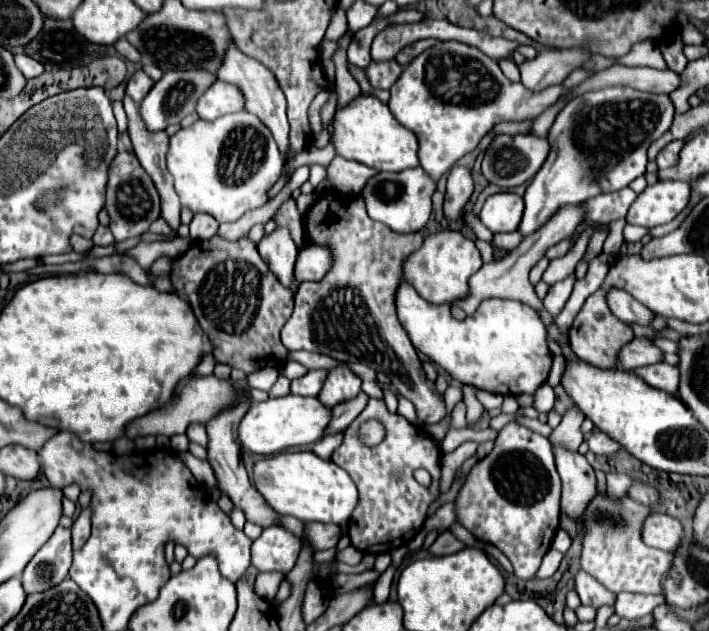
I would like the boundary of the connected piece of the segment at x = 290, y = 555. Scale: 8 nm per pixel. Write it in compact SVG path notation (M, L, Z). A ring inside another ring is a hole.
M271 525L253 541L251 565L259 571L279 571L287 575L295 567L301 547L301 539L291 531Z

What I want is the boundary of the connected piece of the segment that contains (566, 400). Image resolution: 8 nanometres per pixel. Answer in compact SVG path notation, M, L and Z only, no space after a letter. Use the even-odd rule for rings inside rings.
M561 387L554 388L555 404L552 411L556 411L557 413L563 415L563 413L565 413L565 411L567 410L567 407L569 406L571 400L566 392L558 392L559 388Z

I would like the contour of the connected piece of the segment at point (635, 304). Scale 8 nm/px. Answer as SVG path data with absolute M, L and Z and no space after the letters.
M609 287L605 291L605 299L607 299L611 313L623 323L647 325L655 317L651 309L647 309L643 303L639 303L633 295L627 295L627 291L623 291L623 289Z

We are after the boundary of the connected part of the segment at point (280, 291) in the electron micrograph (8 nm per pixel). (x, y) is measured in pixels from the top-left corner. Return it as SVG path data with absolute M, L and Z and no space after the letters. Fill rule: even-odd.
M213 237L209 241L195 241L195 245L191 245L185 255L179 255L175 259L171 281L185 283L185 287L187 283L195 285L193 313L213 345L213 357L217 359L217 363L237 367L249 375L261 367L267 367L269 363L273 367L279 367L287 361L287 349L279 339L279 331L293 313L293 295L287 287L279 287L279 283L275 283L275 275L271 275L253 243L249 243L247 239L229 243L221 237Z

